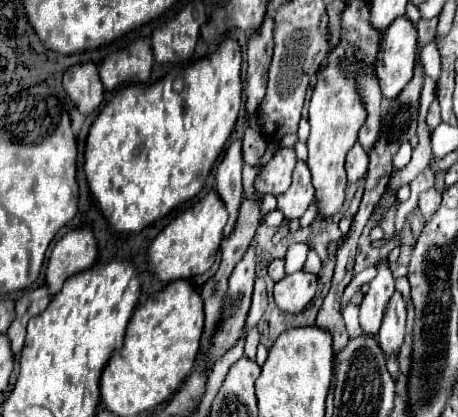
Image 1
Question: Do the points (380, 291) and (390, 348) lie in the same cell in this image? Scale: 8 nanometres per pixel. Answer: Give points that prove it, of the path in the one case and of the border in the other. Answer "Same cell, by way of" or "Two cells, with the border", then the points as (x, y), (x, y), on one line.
Two cells, with the border (376, 338), (382, 326), (382, 319), (385, 317), (386, 307), (396, 291)

